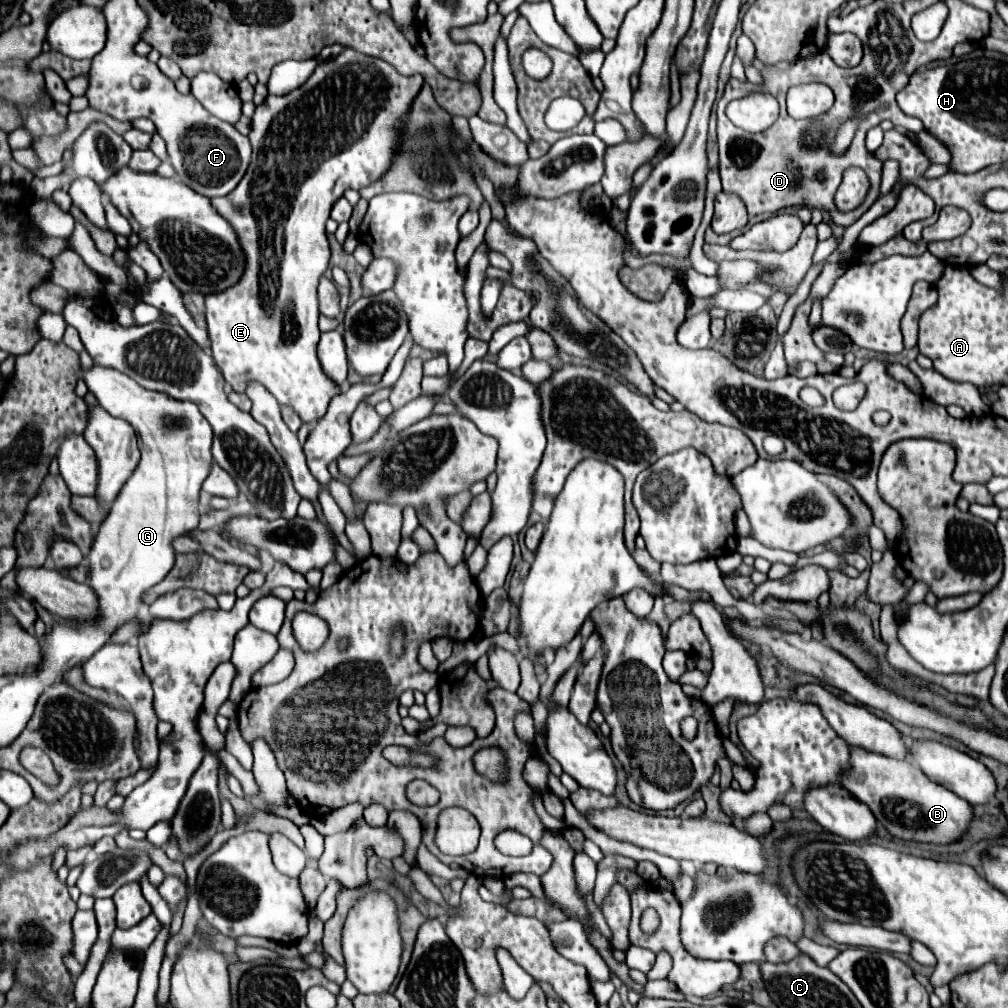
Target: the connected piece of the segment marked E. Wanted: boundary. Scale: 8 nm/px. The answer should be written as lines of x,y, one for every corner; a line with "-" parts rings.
344,48
336,58
320,62
300,88
284,96
270,94
264,104
256,106
250,126
252,162
234,192
212,200
212,206
236,228
248,256
240,284
206,296
212,354
234,392
246,392
250,382
260,382
280,406
292,408
306,424
318,422
326,414
330,400
340,394
340,386
324,374
316,354
320,340
316,288
330,260
324,224
332,204
346,188
358,190
388,170
398,144
400,116
408,110
422,84
422,74
404,76
382,58

